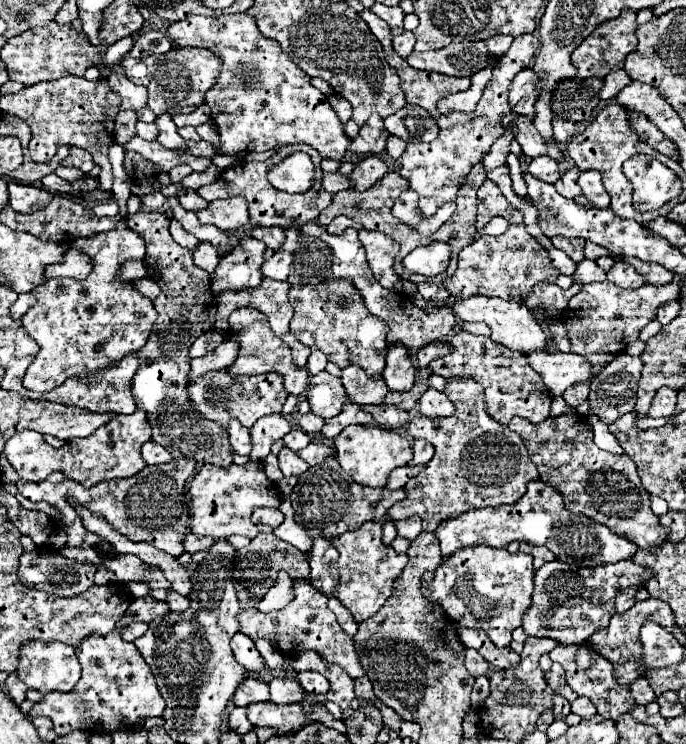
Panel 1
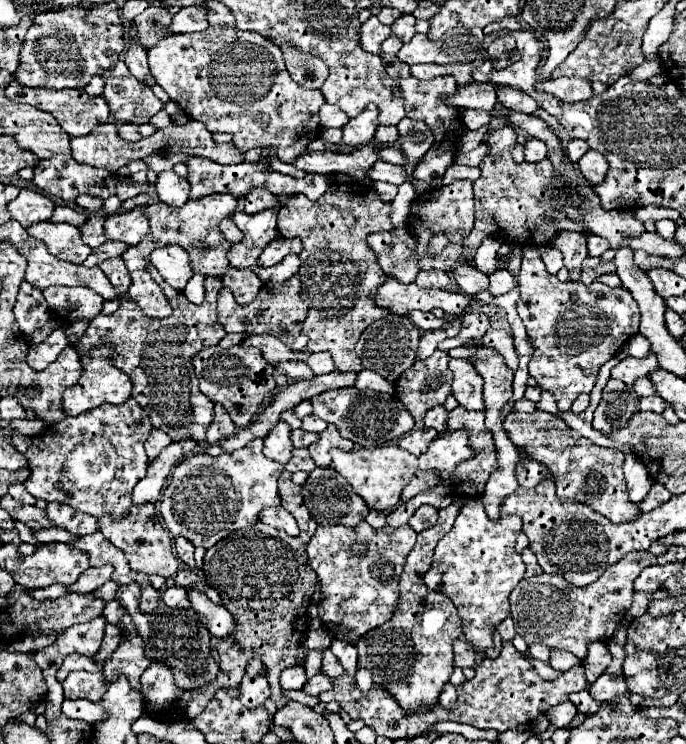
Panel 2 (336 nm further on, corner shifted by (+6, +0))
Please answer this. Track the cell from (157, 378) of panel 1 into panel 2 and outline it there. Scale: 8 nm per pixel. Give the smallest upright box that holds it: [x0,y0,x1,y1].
[74,258,226,444]

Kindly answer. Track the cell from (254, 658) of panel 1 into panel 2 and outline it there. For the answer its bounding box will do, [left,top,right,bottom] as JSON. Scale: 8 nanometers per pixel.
[188,590,236,638]

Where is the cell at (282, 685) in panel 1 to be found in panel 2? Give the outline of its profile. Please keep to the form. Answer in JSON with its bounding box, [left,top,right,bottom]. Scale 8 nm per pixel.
[302,674,334,696]

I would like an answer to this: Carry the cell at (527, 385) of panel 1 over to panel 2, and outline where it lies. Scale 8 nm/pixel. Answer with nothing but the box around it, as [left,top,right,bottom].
[450,360,484,410]

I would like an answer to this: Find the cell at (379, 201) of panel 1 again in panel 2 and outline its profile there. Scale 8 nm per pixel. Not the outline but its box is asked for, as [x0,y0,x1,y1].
[406,180,474,272]

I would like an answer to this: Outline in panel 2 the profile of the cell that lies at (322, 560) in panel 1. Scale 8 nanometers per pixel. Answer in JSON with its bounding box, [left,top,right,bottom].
[262,506,298,536]

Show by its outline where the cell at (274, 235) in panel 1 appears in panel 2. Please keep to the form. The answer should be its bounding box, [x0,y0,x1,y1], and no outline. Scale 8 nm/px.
[220,218,242,244]

